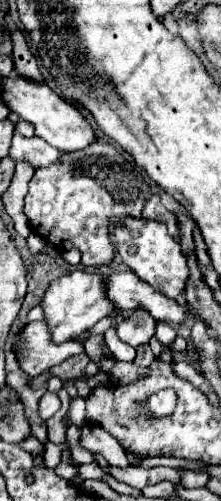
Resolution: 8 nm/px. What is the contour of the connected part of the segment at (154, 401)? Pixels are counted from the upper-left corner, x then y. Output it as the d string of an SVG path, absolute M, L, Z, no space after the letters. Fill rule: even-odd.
M165 388L165 390L159 390L159 392L151 394L143 402L143 406L149 408L153 418L163 418L163 416L169 416L175 410L175 400L177 400L175 392L171 388Z

